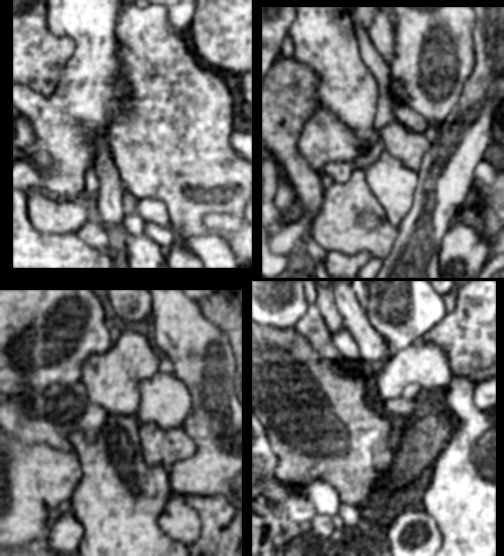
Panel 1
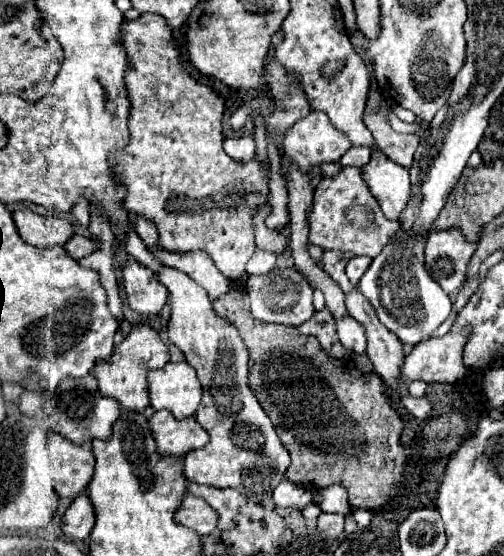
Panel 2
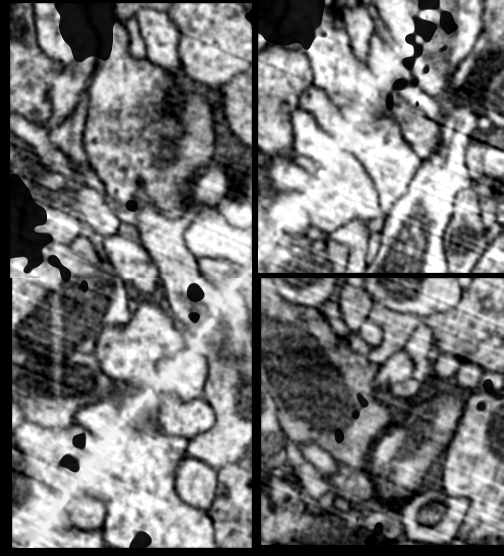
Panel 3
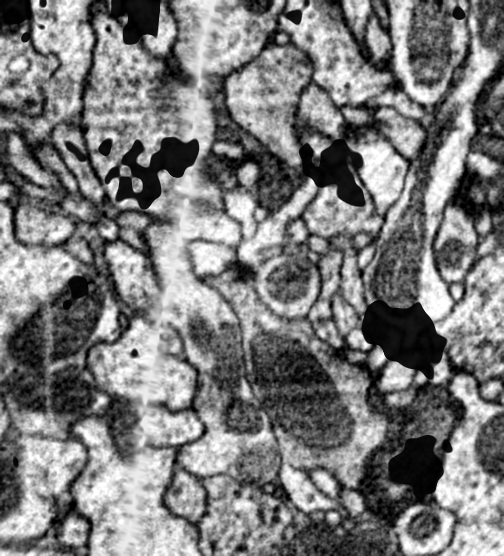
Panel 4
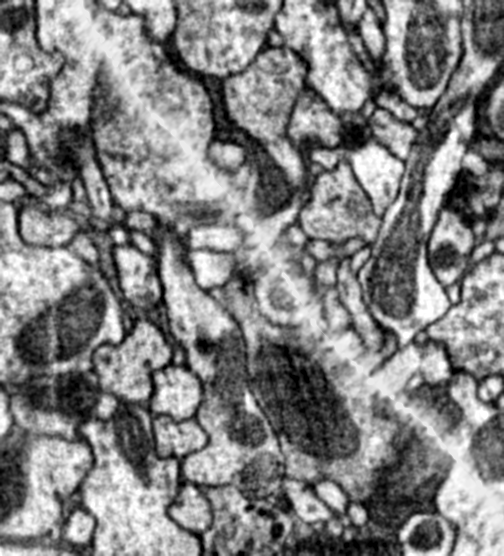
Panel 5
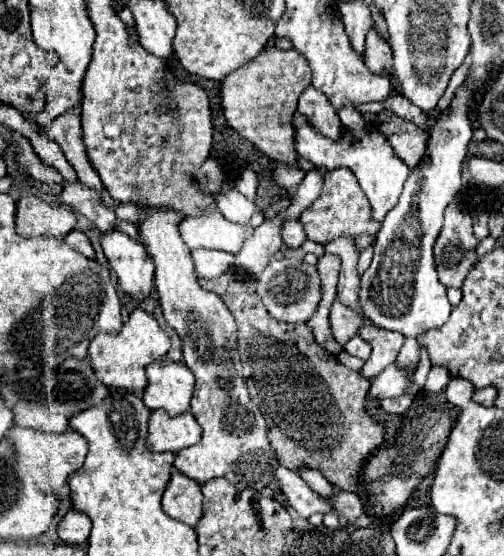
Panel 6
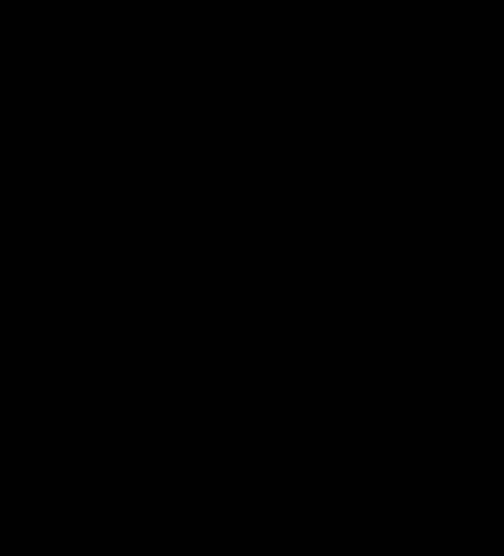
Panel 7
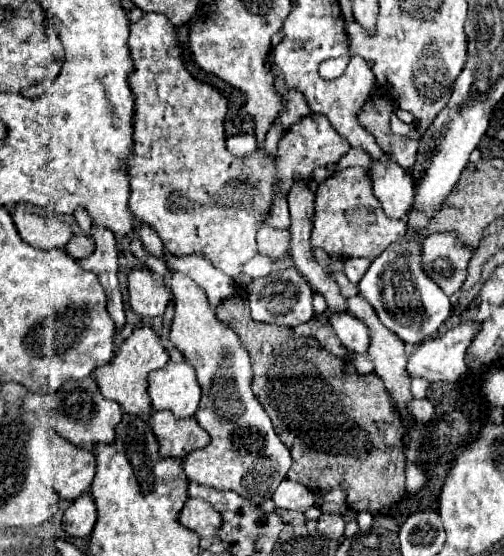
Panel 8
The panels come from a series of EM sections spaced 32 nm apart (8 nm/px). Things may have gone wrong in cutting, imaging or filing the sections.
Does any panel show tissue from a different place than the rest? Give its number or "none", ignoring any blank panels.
none

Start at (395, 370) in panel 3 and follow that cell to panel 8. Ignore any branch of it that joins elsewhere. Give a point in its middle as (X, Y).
(441, 360)

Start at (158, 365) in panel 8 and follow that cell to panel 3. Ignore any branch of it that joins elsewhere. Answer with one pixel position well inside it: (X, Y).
(128, 354)

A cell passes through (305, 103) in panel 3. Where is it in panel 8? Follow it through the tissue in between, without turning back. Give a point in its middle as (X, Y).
(182, 180)

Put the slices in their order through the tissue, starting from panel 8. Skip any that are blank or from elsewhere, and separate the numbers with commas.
8, 2, 1, 5, 4, 6, 3

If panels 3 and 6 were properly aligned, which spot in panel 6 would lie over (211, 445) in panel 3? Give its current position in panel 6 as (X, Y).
(196, 459)

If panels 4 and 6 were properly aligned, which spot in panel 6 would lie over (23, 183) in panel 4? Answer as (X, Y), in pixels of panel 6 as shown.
(24, 178)

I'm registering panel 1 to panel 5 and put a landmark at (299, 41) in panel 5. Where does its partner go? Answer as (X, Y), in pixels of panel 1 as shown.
(312, 51)

